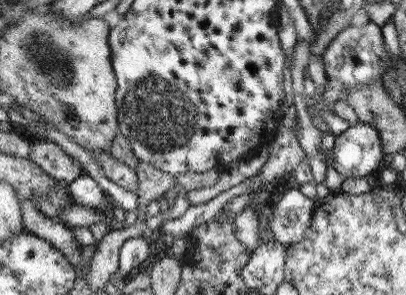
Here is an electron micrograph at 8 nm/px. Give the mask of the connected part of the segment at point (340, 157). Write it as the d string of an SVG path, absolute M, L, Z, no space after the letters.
M358 123L335 137L331 165L343 181L363 178L382 167L384 152L380 132L370 124Z

